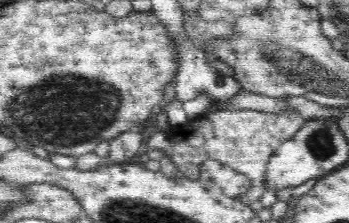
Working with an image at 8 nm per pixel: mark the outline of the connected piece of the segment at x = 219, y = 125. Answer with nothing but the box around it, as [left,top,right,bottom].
[163,110,307,205]

